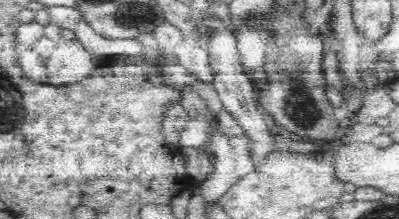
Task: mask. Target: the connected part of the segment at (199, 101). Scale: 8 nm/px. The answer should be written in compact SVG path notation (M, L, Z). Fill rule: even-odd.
M184 86L181 89L181 106L189 116L189 123L186 125L180 143L182 147L200 149L200 152L210 157L210 170L206 178L201 181L201 191L207 203L214 203L226 190L230 190L241 178L252 172L254 169L253 149L254 139L247 134L240 136L228 136L219 127L217 115L208 107L208 101L204 95L200 96L200 90L196 86Z

